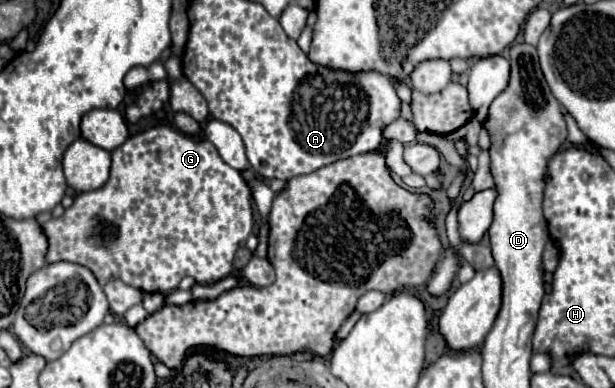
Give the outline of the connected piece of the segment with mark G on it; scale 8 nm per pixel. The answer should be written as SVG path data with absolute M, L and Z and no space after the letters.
M157 125L151 127L147 131L141 131L137 135L133 135L131 139L127 139L127 143L123 143L121 147L117 147L115 151L115 171L111 173L109 181L95 191L87 191L87 193L79 193L73 201L73 205L69 209L65 209L65 213L57 219L51 219L47 223L41 225L47 241L49 241L49 249L47 249L47 263L57 263L57 261L71 261L77 265L87 267L101 285L107 285L109 281L123 281L129 287L135 287L143 293L171 293L177 289L179 281L183 277L193 277L197 283L217 283L225 277L231 275L233 271L233 259L235 253L239 249L241 243L247 241L247 237L253 233L255 229L255 217L253 217L253 193L249 193L249 185L245 185L245 177L241 177L239 171L231 169L227 163L223 163L223 159L219 157L217 149L213 143L209 143L205 137L195 137L195 135L185 135L173 127L167 125Z

